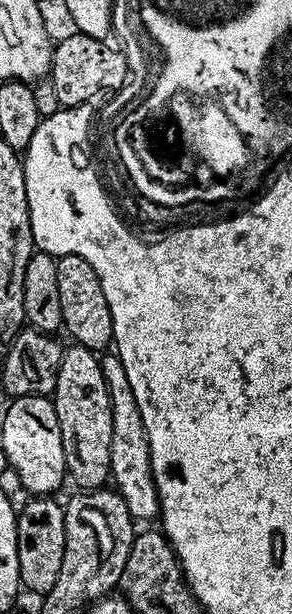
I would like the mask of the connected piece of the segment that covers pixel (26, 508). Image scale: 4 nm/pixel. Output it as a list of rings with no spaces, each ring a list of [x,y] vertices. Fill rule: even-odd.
[[[51,495],[46,496],[32,496],[24,505],[19,505],[16,513],[16,541],[18,542],[18,574],[20,575],[21,585],[25,589],[28,588],[32,592],[37,592],[37,597],[43,598],[47,596],[50,590],[54,590],[54,582],[58,582],[58,574],[62,574],[62,554],[66,554],[66,518],[64,517],[64,504],[61,501],[52,500]]]

